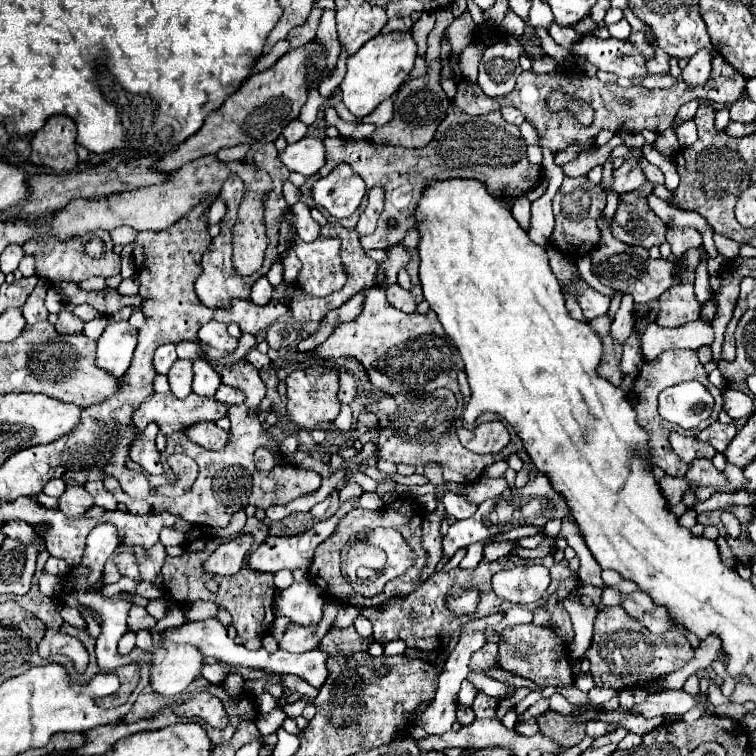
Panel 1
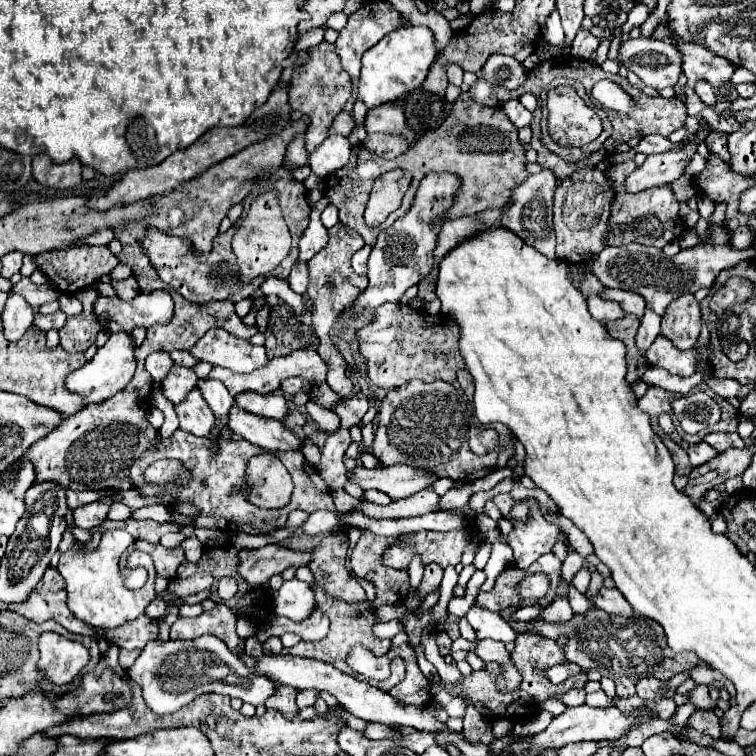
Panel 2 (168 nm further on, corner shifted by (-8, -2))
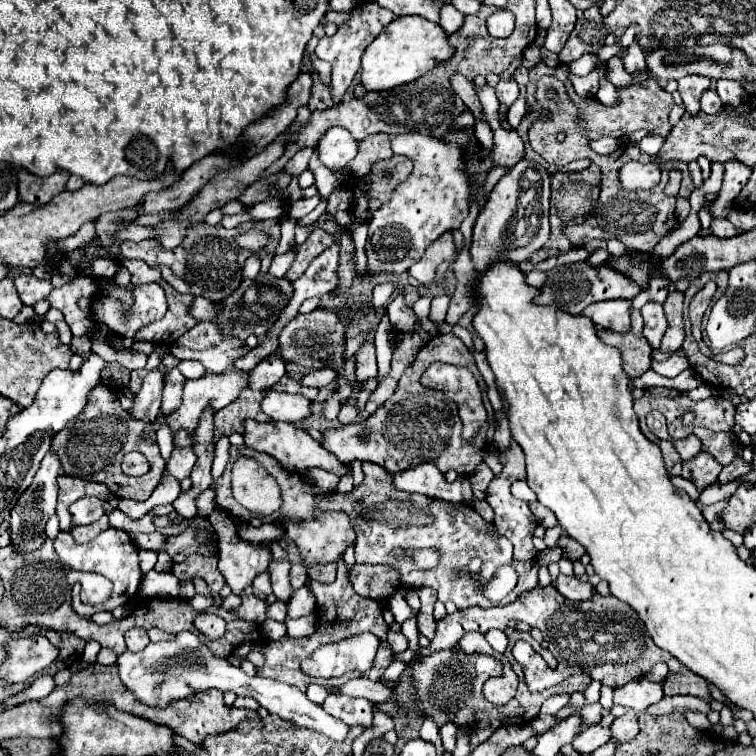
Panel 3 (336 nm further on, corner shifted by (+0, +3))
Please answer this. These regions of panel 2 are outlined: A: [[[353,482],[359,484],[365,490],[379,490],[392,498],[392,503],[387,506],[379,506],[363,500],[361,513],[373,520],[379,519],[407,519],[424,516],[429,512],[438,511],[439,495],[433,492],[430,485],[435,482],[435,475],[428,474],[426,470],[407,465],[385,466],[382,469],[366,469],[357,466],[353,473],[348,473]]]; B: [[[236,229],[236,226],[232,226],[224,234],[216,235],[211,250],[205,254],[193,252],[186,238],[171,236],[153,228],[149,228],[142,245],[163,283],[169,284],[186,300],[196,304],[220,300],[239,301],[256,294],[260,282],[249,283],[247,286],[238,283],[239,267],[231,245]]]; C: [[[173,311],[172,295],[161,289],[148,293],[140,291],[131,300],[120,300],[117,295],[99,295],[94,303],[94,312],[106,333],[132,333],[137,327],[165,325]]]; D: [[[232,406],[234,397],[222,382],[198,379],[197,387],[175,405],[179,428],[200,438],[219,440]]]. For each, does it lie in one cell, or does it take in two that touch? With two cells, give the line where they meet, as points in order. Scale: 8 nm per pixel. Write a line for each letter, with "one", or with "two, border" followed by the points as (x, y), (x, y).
A: two, border (429, 487), (411, 495), (393, 501)
B: one
C: one
D: two, border (197, 386), (197, 390), (216, 419), (212, 438)

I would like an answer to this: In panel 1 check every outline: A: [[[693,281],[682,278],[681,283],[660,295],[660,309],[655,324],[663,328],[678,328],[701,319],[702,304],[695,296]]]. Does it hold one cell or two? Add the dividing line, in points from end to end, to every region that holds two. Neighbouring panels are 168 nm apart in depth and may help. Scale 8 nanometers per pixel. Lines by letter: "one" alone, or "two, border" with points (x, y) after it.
A: one

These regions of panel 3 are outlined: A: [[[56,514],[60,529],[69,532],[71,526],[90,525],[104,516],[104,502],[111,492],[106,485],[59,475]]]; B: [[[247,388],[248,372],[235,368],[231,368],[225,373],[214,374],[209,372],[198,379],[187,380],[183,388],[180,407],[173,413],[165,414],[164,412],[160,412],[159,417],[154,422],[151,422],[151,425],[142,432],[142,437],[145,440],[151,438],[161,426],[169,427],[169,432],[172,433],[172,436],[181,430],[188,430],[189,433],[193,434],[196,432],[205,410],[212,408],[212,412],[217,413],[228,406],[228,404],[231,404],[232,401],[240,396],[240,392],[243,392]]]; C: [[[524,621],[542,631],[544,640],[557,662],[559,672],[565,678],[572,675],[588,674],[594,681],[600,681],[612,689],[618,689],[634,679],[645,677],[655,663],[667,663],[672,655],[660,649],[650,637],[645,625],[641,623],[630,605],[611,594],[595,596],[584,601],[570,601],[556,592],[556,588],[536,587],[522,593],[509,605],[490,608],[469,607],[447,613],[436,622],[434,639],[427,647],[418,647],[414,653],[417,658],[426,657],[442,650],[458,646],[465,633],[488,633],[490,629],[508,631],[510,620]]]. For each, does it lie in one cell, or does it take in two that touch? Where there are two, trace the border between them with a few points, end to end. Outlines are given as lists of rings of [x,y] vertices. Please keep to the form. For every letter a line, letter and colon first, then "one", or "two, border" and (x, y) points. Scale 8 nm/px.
A: two, border (104, 500), (92, 495), (82, 496), (77, 499), (68, 508), (70, 521), (73, 525)
B: one
C: one

